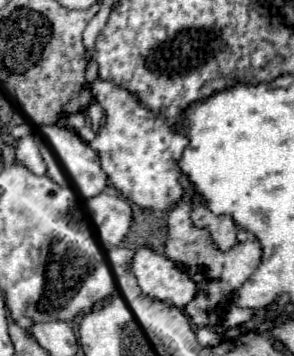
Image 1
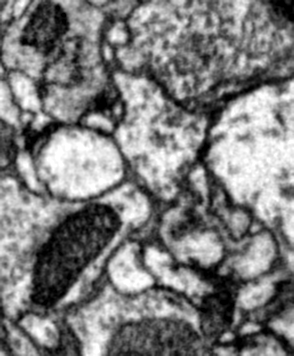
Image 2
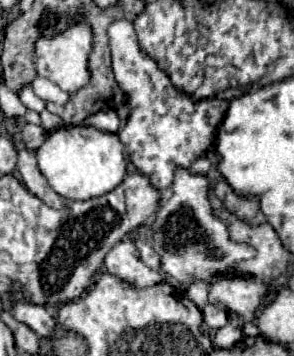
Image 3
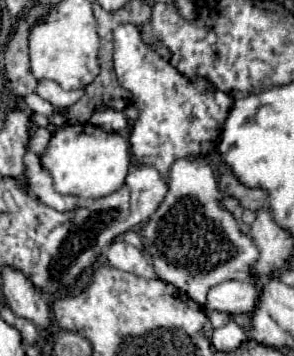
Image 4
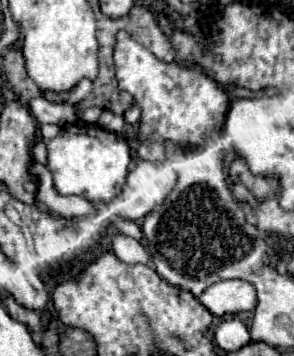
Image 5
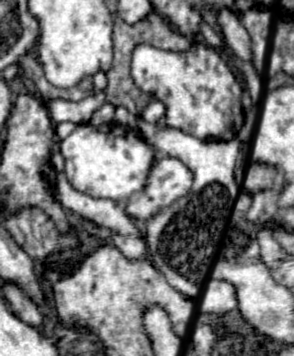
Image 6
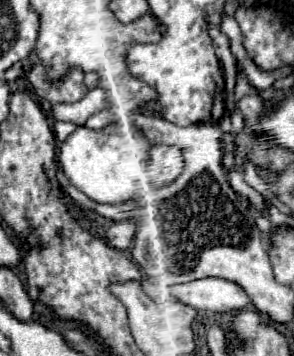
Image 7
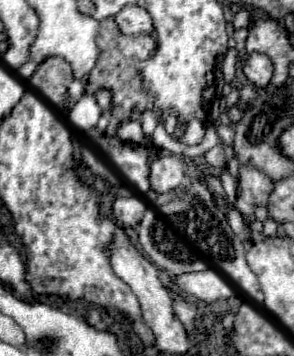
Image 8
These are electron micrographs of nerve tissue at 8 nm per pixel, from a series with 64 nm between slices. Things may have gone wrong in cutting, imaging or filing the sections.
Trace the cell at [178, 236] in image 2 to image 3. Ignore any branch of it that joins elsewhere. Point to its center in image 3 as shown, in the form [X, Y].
[195, 247]

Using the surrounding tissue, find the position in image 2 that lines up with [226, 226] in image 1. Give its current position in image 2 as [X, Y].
[235, 226]

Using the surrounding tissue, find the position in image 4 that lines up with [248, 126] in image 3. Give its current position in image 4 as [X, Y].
[248, 126]

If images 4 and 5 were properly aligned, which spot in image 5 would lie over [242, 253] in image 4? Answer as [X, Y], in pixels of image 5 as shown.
[246, 250]

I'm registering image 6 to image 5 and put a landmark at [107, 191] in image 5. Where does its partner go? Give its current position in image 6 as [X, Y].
[117, 190]

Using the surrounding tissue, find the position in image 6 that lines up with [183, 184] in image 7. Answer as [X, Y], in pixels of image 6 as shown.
[198, 193]

